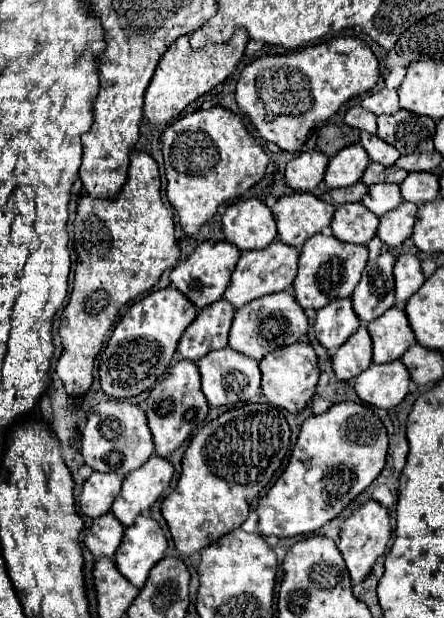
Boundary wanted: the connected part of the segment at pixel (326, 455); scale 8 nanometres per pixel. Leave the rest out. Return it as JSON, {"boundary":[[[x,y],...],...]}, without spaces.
{"boundary":[[[335,403],[325,413],[309,417],[289,463],[265,497],[257,503],[263,537],[297,537],[335,519],[381,473],[387,455],[387,433],[379,417],[359,403]]]}

